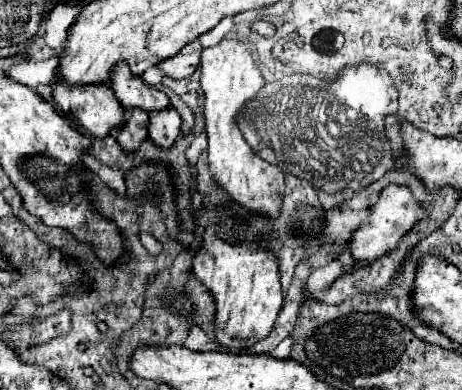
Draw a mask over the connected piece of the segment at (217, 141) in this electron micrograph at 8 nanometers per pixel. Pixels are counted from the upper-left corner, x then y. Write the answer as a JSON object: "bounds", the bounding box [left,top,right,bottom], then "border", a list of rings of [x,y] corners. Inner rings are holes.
{"bounds":[200,39,284,217],"border":[[[222,39],[218,45],[204,49],[200,65],[200,85],[206,95],[204,117],[210,143],[208,163],[212,179],[230,195],[236,205],[244,207],[248,213],[278,217],[284,193],[284,173],[280,171],[280,167],[274,167],[252,153],[234,121],[236,113],[260,91],[260,85],[264,85],[264,77],[256,61],[252,59],[248,45],[238,39]]]}

